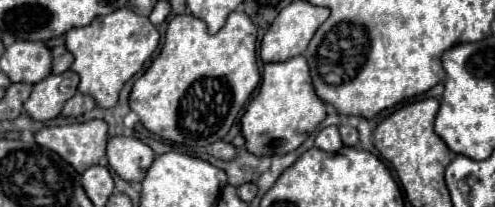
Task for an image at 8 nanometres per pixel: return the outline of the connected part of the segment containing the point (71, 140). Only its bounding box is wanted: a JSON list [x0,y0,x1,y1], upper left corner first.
[35,119,107,173]

